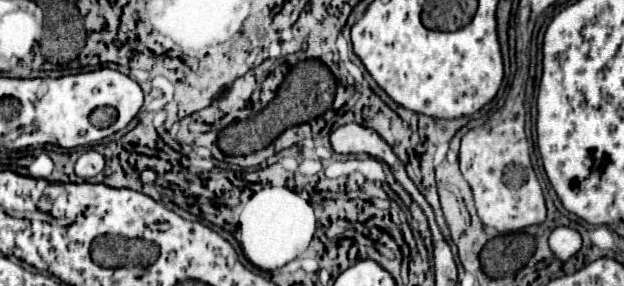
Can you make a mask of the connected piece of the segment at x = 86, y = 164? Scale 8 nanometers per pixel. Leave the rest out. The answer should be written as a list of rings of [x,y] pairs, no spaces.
[[[87,150],[83,156],[79,156],[79,160],[75,164],[75,174],[79,178],[87,180],[87,178],[97,176],[103,170],[103,166],[105,166],[103,156],[99,156],[99,152],[95,152],[95,150]]]

